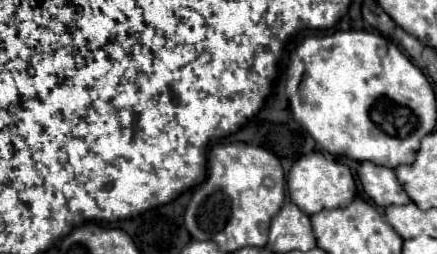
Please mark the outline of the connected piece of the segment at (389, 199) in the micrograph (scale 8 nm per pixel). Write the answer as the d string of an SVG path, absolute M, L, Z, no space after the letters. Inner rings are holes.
M364 161L358 169L358 177L362 181L362 187L366 195L378 205L378 207L388 207L388 205L404 205L410 201L402 185L398 183L394 169L390 167L380 167L370 161Z

